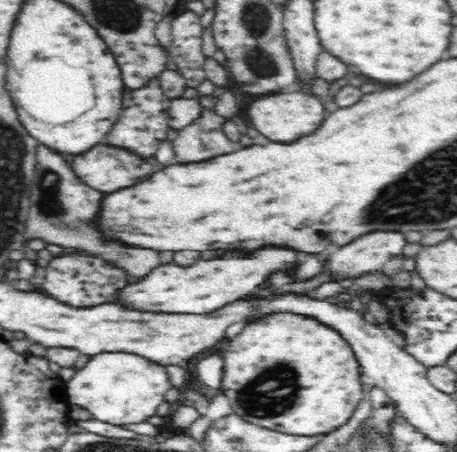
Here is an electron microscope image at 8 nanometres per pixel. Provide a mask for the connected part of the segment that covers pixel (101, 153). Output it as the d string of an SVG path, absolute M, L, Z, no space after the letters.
M97 145L95 149L77 155L73 159L73 169L81 181L105 193L131 187L153 173L153 167L141 157L109 145Z

